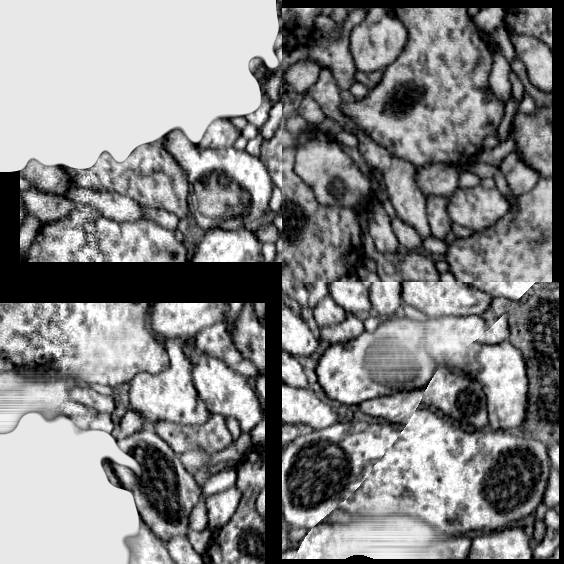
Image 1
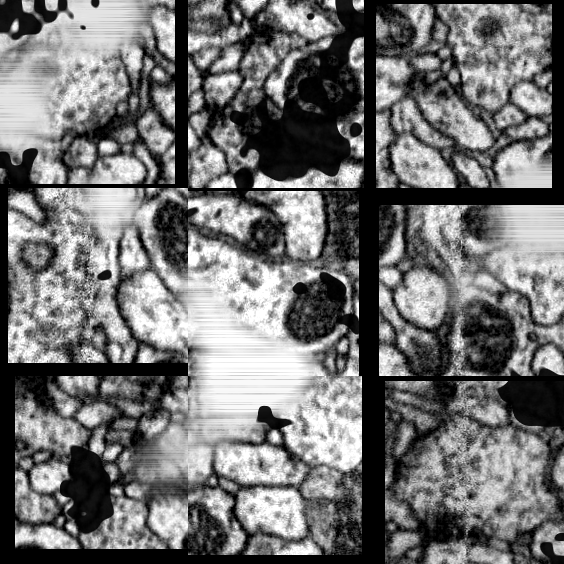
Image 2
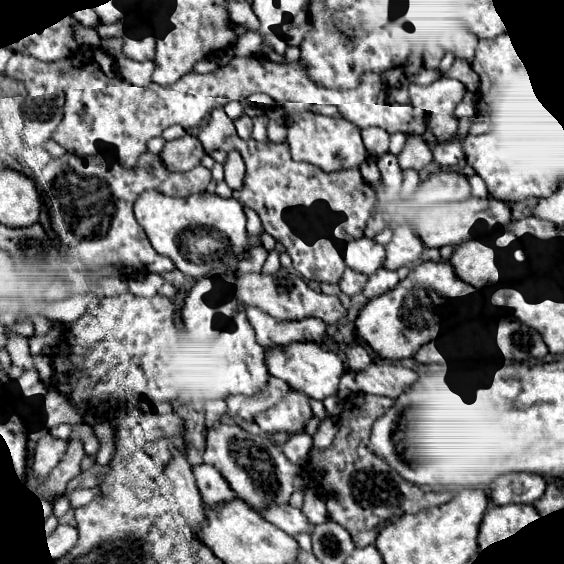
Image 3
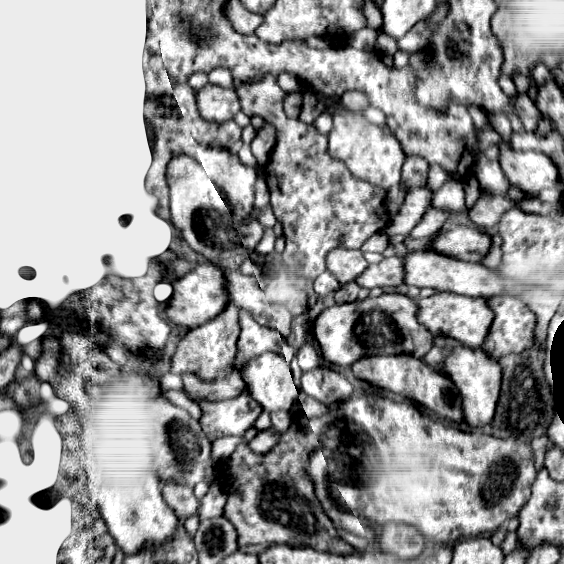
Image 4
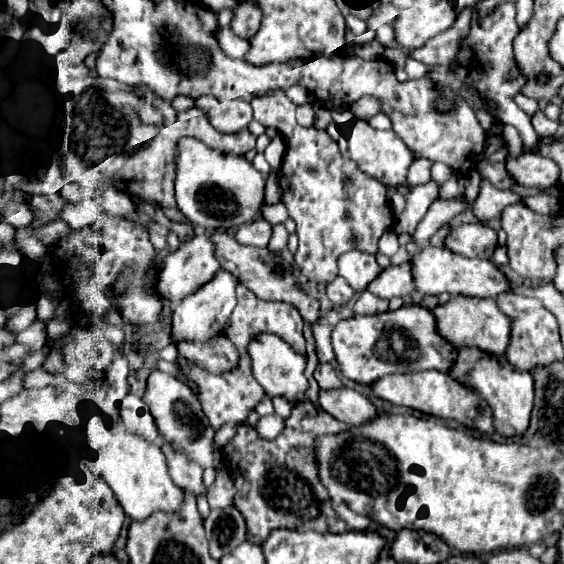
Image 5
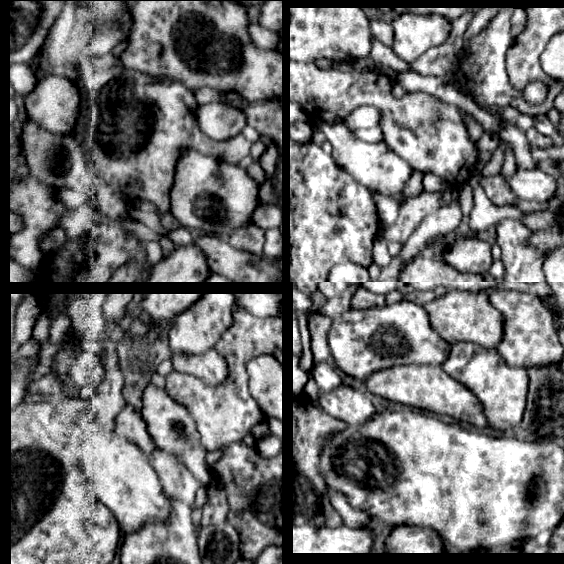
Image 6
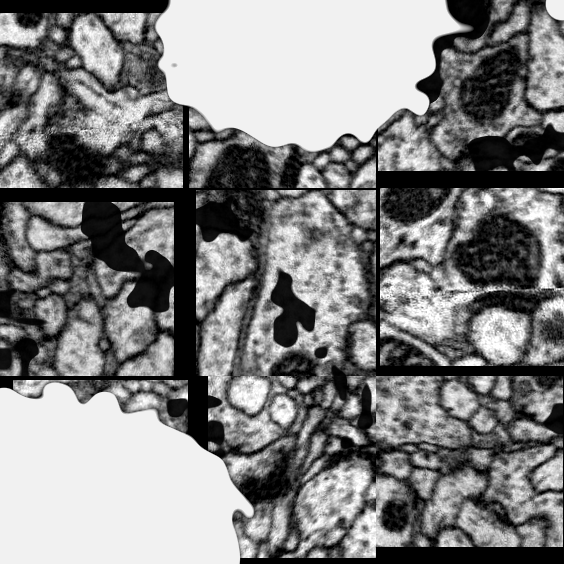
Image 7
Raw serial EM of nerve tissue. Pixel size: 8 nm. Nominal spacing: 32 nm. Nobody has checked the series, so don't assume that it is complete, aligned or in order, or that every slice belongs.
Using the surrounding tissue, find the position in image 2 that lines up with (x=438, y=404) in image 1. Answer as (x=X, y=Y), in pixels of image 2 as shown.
(x=233, y=233)

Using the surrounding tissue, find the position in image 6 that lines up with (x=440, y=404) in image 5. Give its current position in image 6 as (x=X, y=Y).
(x=436, y=398)

